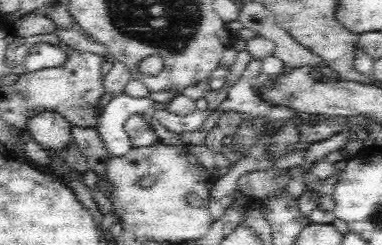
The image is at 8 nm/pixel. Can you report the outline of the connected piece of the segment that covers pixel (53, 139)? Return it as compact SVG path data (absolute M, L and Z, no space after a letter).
M47 111L39 112L27 120L27 132L33 140L53 154L61 154L65 146L72 142L71 126L60 114Z

